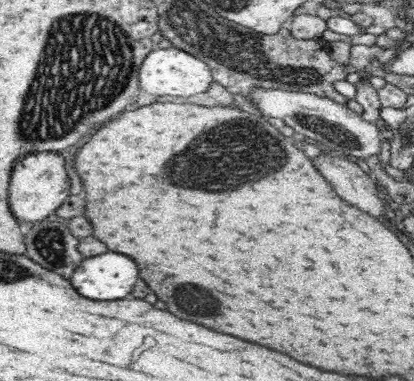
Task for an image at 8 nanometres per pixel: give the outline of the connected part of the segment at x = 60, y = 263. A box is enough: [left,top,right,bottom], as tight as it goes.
[23,222,84,280]

